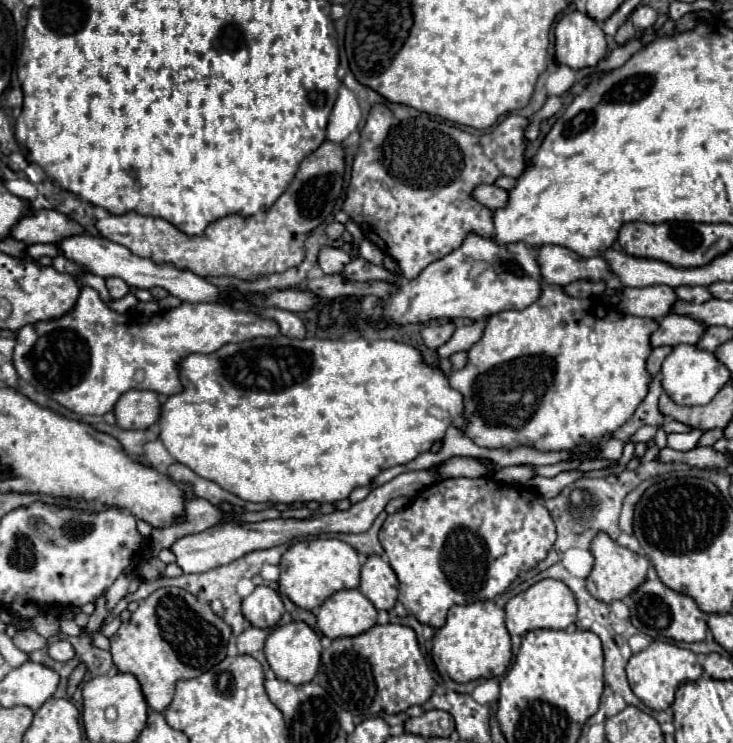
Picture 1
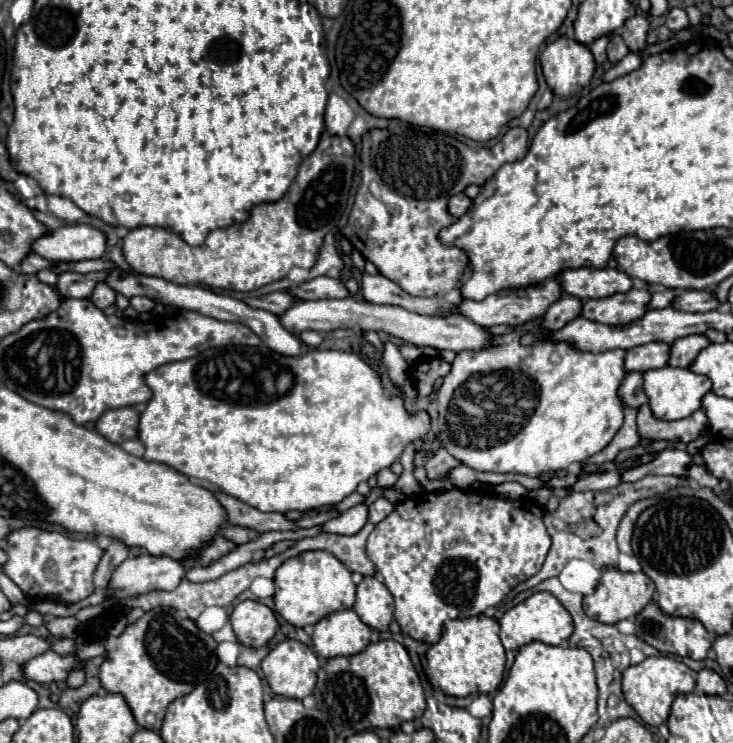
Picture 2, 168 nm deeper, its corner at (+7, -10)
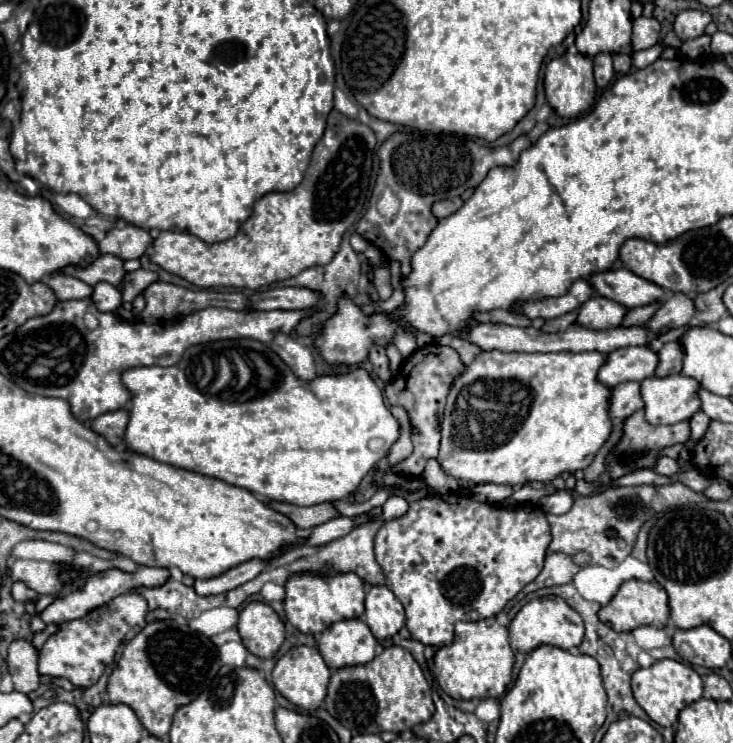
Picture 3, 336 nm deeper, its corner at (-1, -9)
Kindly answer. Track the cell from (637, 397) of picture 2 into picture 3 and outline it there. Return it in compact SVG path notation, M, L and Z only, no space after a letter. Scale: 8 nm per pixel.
M624 382L620 386L612 388L610 400L608 400L608 414L610 418L628 418L632 412L640 410L644 406L640 398L640 384L638 382Z

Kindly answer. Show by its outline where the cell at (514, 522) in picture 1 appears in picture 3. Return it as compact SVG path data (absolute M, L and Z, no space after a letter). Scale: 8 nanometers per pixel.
M452 492L452 494L432 494L426 496L418 502L410 504L410 510L394 520L388 520L382 524L382 528L376 534L374 540L374 550L376 550L376 560L382 566L384 574L386 574L386 586L394 592L394 596L402 602L404 610L406 610L406 628L410 630L414 640L420 640L422 644L428 646L446 646L452 644L454 638L454 626L458 620L482 620L482 618L490 618L496 616L528 582L532 582L542 566L544 566L544 556L546 556L546 548L550 544L550 526L548 520L544 516L544 512L534 506L534 504L522 504L522 506L498 506L498 504L486 504L486 502L476 502L464 494Z

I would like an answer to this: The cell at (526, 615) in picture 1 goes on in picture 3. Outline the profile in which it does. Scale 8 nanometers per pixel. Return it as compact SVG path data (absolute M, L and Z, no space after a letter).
M546 596L546 598L534 598L530 600L510 622L510 646L516 652L528 654L534 648L542 644L550 644L562 650L570 650L574 646L580 646L584 638L584 622L582 616L572 610L560 596Z

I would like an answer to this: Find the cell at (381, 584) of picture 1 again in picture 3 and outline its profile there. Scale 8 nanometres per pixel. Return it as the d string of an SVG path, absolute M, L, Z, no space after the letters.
M372 586L368 590L364 622L376 640L392 638L404 626L404 608L388 586Z

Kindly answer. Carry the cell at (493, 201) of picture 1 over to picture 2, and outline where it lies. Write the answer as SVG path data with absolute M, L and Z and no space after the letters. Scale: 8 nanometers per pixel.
M464 193L454 195L454 197L450 199L450 203L448 203L448 211L450 211L454 217L466 215L468 207L472 207L472 199L470 199L468 195L464 195Z

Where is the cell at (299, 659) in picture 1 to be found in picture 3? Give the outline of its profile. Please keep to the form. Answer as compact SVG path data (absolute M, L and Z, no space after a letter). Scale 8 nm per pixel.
M296 646L290 648L274 666L272 672L272 682L274 688L286 698L290 700L294 706L302 708L302 710L316 710L320 708L320 704L326 698L326 688L328 688L328 680L330 680L330 668L326 666L326 662L322 660L320 652L316 648L310 646Z

